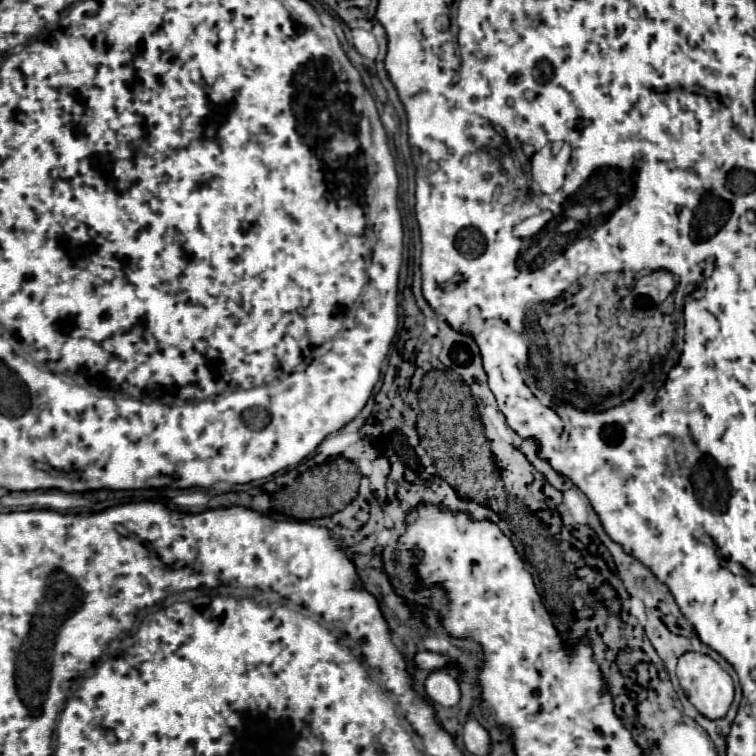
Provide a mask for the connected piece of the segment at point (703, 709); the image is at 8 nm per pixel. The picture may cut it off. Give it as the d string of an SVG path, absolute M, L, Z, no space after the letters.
M685 653L677 665L677 679L681 689L685 691L691 705L707 719L721 719L729 711L733 703L733 681L727 671L719 667L717 661L713 661L707 655L701 653Z

